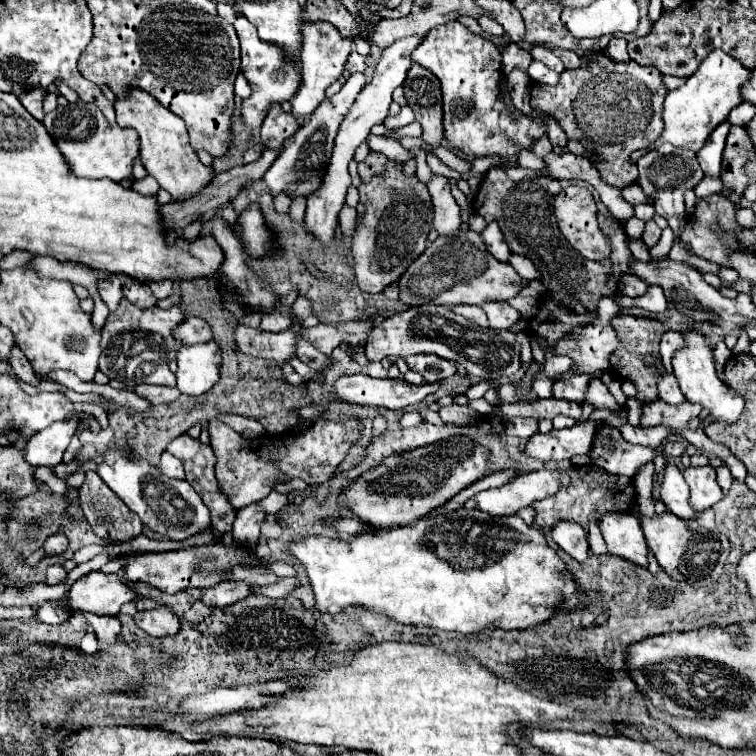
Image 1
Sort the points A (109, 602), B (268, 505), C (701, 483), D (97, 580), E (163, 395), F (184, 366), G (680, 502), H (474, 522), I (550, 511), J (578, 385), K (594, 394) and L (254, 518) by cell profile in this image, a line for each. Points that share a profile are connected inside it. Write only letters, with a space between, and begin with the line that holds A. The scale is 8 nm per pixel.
A D
B
C
E
F
G
H
I
J
K
L

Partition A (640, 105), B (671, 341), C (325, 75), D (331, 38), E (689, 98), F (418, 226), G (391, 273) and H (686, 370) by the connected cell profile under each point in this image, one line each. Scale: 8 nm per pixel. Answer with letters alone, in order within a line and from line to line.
A
B
C D
E
F G
H

